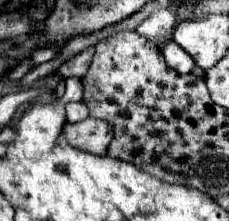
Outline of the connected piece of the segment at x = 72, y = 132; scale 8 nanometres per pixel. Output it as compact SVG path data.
M87 118L77 124L67 124L65 134L61 138L61 142L69 142L79 150L85 150L97 156L107 154L111 140L113 140L113 126L97 118Z

